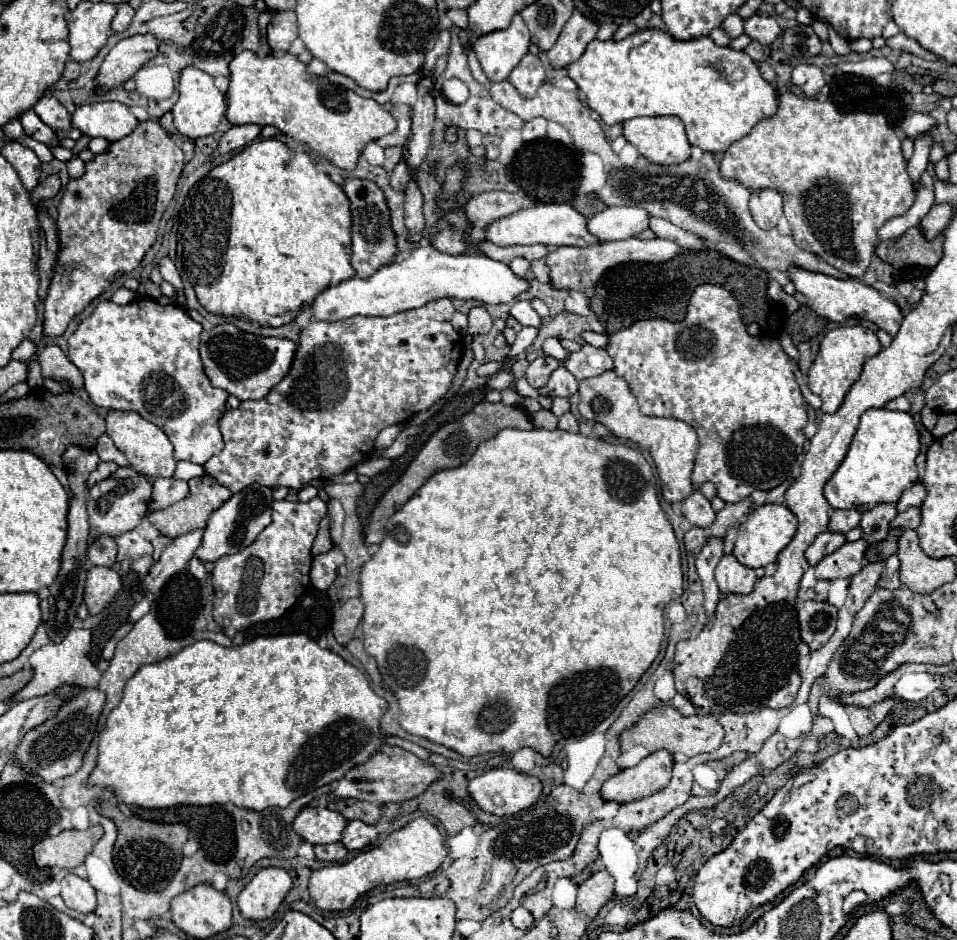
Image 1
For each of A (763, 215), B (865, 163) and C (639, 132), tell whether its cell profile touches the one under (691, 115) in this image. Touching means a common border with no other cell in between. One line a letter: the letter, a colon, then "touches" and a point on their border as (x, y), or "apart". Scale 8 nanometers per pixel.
A: apart
B: touches (754, 126)
C: touches (665, 115)

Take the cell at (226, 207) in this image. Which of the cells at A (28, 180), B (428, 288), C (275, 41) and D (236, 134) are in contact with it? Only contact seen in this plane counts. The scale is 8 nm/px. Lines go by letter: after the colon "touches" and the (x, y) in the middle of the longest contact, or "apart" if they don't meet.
A: apart
B: touches (331, 285)
C: apart
D: touches (250, 142)

